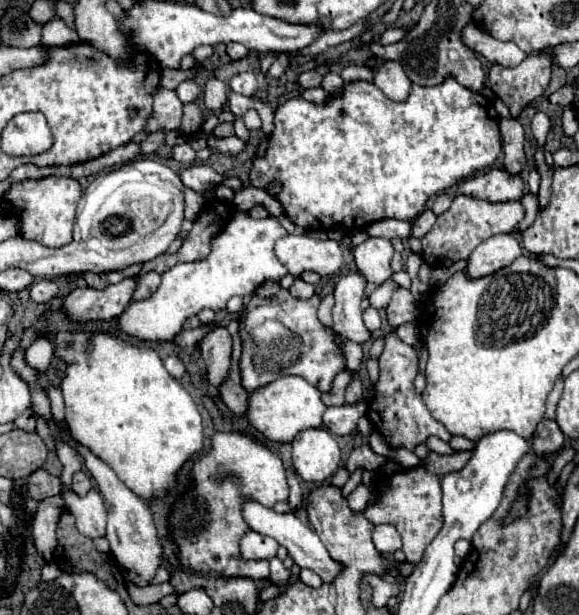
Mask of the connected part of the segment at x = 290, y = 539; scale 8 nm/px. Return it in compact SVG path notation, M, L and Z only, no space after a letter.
M246 499L242 505L242 515L252 531L256 531L260 535L274 537L282 547L286 547L288 555L294 559L294 563L298 567L308 567L308 569L316 571L322 577L322 581L332 581L340 573L340 565L336 561L332 561L332 557L328 555L320 537L310 527L306 527L294 513L280 513L278 515L274 509L268 509L252 499Z

